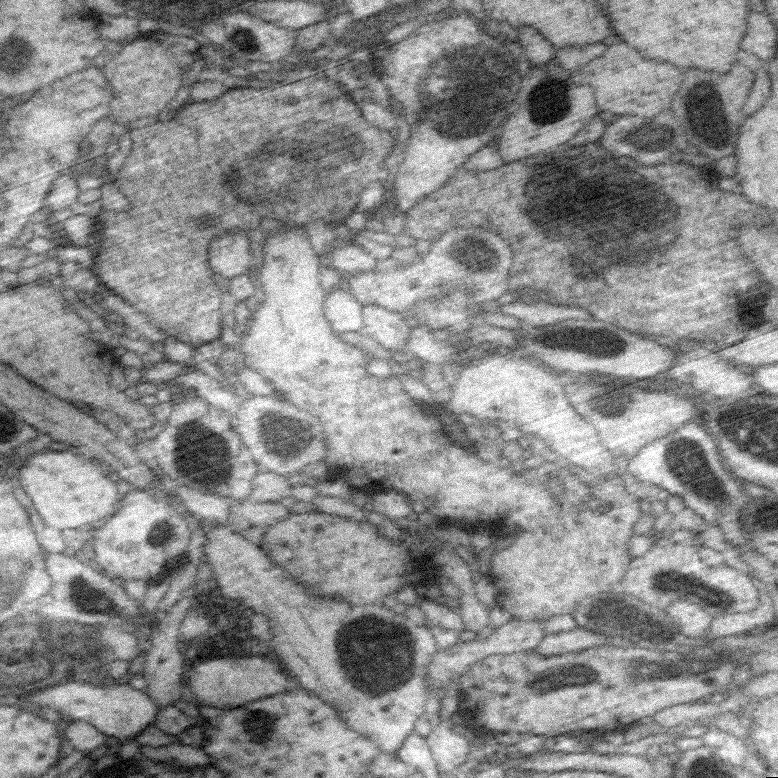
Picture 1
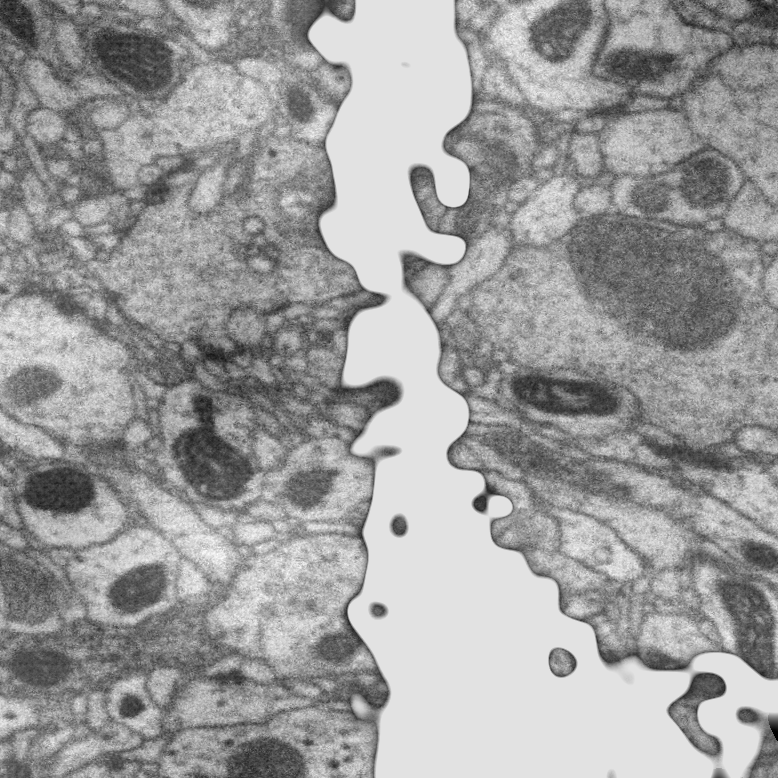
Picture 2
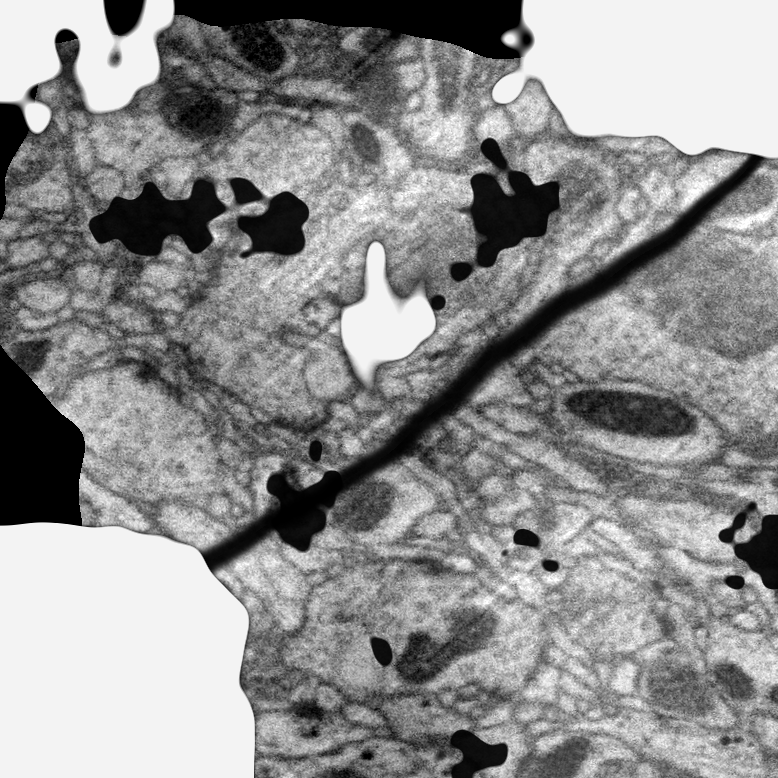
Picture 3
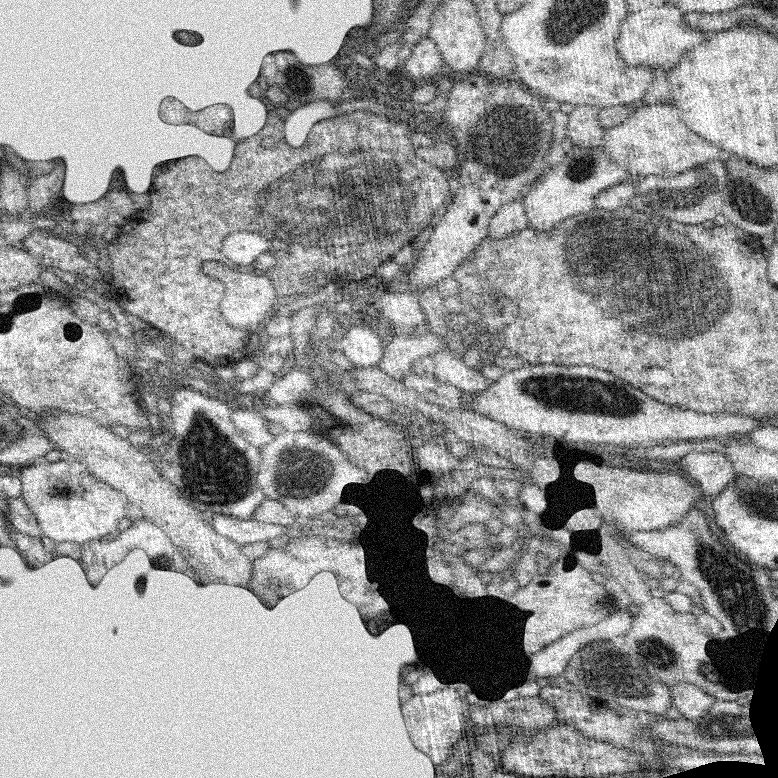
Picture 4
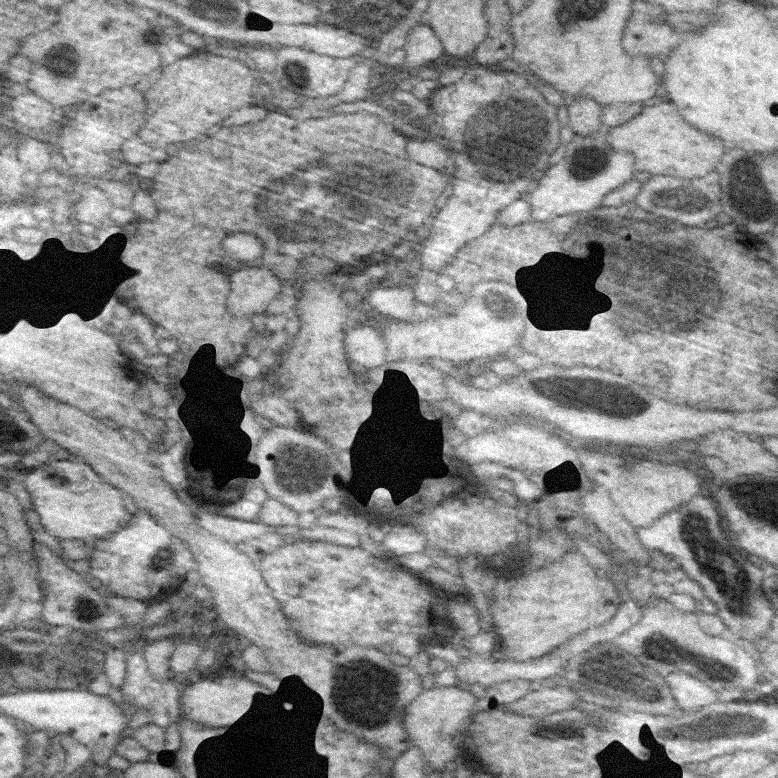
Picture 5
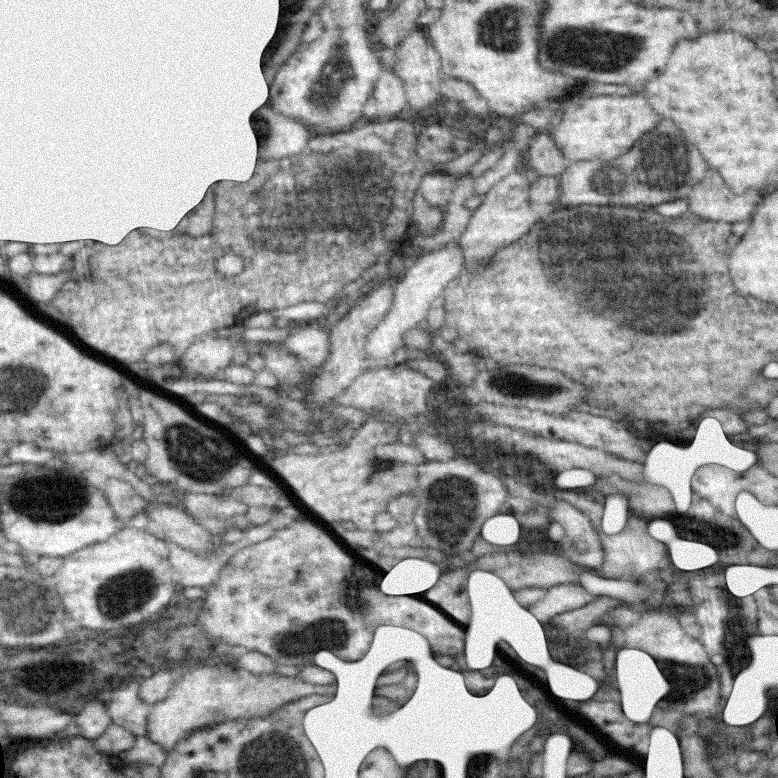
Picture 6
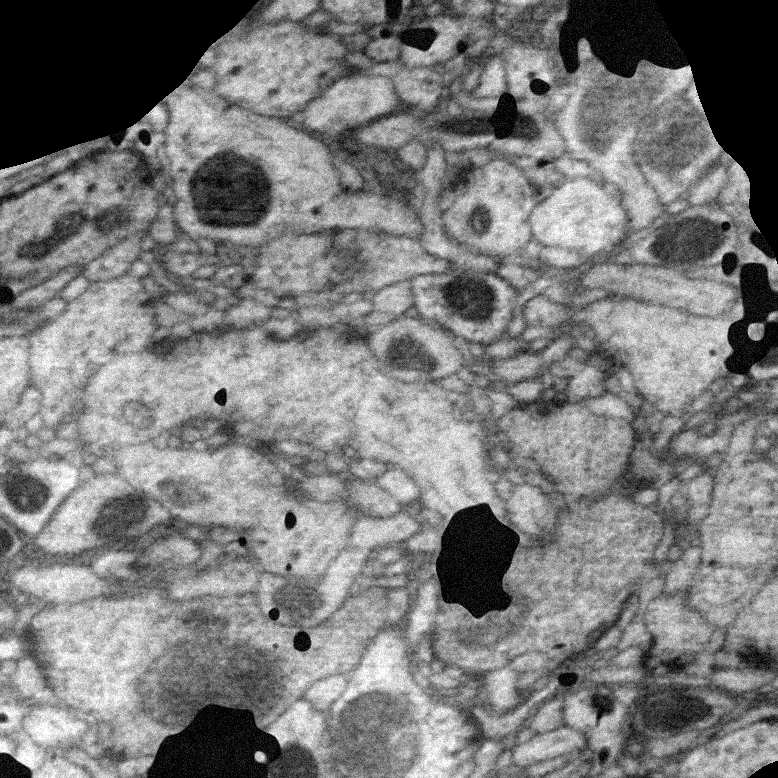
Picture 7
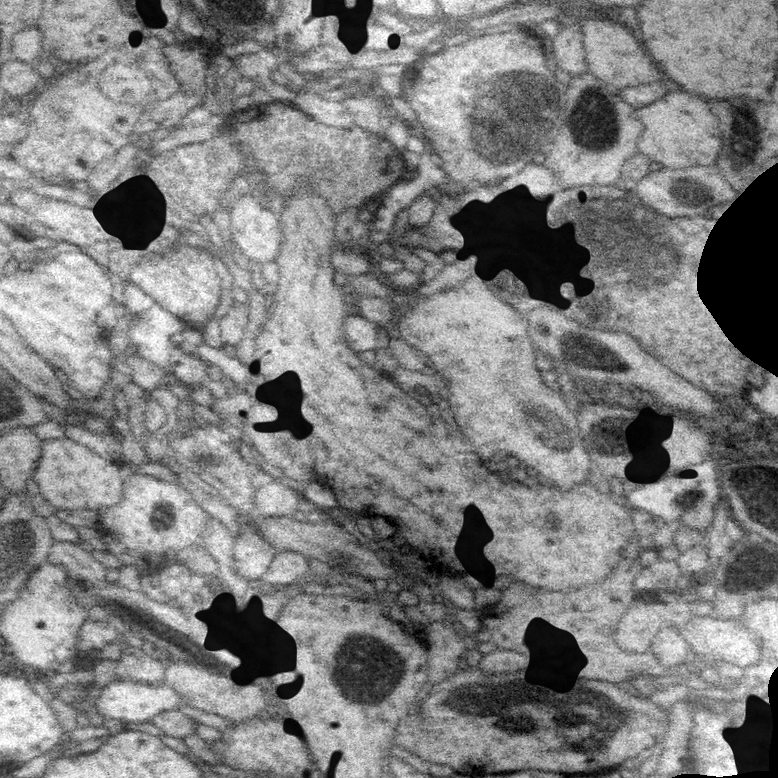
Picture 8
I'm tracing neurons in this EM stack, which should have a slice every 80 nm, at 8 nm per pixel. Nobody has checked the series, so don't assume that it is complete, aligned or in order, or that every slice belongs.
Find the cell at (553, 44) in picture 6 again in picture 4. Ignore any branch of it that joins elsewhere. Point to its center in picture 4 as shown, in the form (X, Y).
(655, 33)

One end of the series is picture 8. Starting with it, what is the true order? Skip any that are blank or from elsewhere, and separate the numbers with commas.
8, 7, 1, 5, 4, 3, 2, 6

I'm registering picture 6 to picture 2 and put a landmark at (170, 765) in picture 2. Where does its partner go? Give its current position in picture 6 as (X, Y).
(172, 763)

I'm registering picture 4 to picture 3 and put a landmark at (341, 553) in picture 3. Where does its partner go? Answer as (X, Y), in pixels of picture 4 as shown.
(278, 527)

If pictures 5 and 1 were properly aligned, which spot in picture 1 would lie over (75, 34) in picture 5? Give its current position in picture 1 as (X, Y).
(23, 27)

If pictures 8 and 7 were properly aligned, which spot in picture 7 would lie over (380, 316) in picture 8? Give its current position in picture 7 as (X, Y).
(388, 509)

